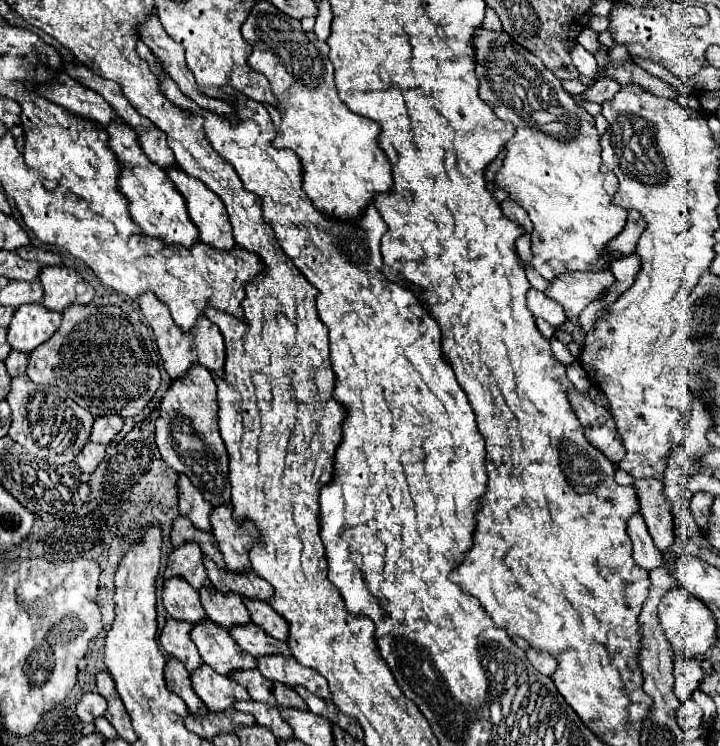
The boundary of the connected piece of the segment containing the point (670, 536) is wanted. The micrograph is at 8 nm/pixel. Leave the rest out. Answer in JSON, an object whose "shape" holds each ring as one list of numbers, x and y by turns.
{"shape":[[641,478,635,480,635,488,639,490,641,514,647,522,647,530,653,538,653,544,657,550,667,552,675,542,675,532,673,532,671,508,661,494,663,482,655,478]]}

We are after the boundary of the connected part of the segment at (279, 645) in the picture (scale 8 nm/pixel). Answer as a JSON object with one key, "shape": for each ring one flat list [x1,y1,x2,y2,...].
{"shape":[[251,624,251,626,235,626,235,630,231,630,229,634,233,634,233,640,247,654,251,654,255,658,269,656,269,654,289,654,289,648,287,648,285,642,279,642,279,640,267,636,255,624]]}

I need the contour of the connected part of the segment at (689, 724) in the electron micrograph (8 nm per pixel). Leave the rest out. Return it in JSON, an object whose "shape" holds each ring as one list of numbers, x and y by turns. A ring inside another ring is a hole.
{"shape":[[689,698,685,704,679,706,679,712,677,712,677,718,679,718,679,724,683,730,691,730,691,728,699,728,703,724,703,710,695,704,693,698]]}

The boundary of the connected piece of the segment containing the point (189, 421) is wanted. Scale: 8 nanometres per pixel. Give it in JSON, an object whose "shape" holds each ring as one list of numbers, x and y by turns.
{"shape":[[195,366,187,378,179,378,165,392,161,400,161,412,155,422,155,442,161,458,179,474,185,474,213,504,225,502,225,490,229,480,229,454,217,426,217,398,215,382,209,370]]}

